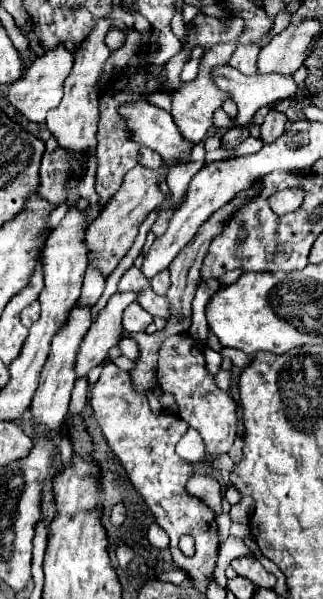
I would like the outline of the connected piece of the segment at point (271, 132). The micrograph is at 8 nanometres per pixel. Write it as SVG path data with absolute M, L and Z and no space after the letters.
M270 109L270 113L266 115L264 123L260 125L262 141L264 141L264 143L272 143L274 139L278 139L278 137L284 133L286 123L288 123L286 113L280 113L278 109Z

